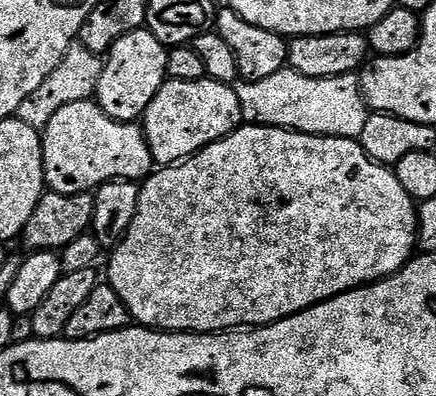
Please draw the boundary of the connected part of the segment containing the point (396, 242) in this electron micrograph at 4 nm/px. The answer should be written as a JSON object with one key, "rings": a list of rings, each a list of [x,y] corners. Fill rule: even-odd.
{"rings":[[[244,123],[223,139],[213,142],[208,148],[202,148],[194,156],[188,156],[186,160],[174,165],[163,166],[152,171],[146,180],[142,181],[139,190],[139,201],[137,202],[137,214],[125,234],[125,238],[119,243],[119,247],[110,253],[111,256],[111,276],[109,283],[117,294],[121,294],[121,302],[129,310],[132,321],[136,325],[144,328],[153,328],[161,332],[229,332],[232,330],[254,330],[263,327],[265,324],[276,324],[279,320],[289,318],[298,312],[304,312],[307,308],[312,308],[315,304],[320,304],[326,300],[332,300],[334,296],[340,296],[346,292],[352,292],[354,288],[361,288],[364,284],[373,284],[377,280],[384,280],[387,276],[394,276],[400,272],[407,264],[407,261],[417,252],[417,202],[409,194],[405,194],[405,186],[397,182],[394,171],[388,165],[376,164],[365,154],[365,150],[360,146],[358,139],[346,140],[340,136],[310,136],[304,132],[291,132],[287,128],[265,128],[262,124]]]}

